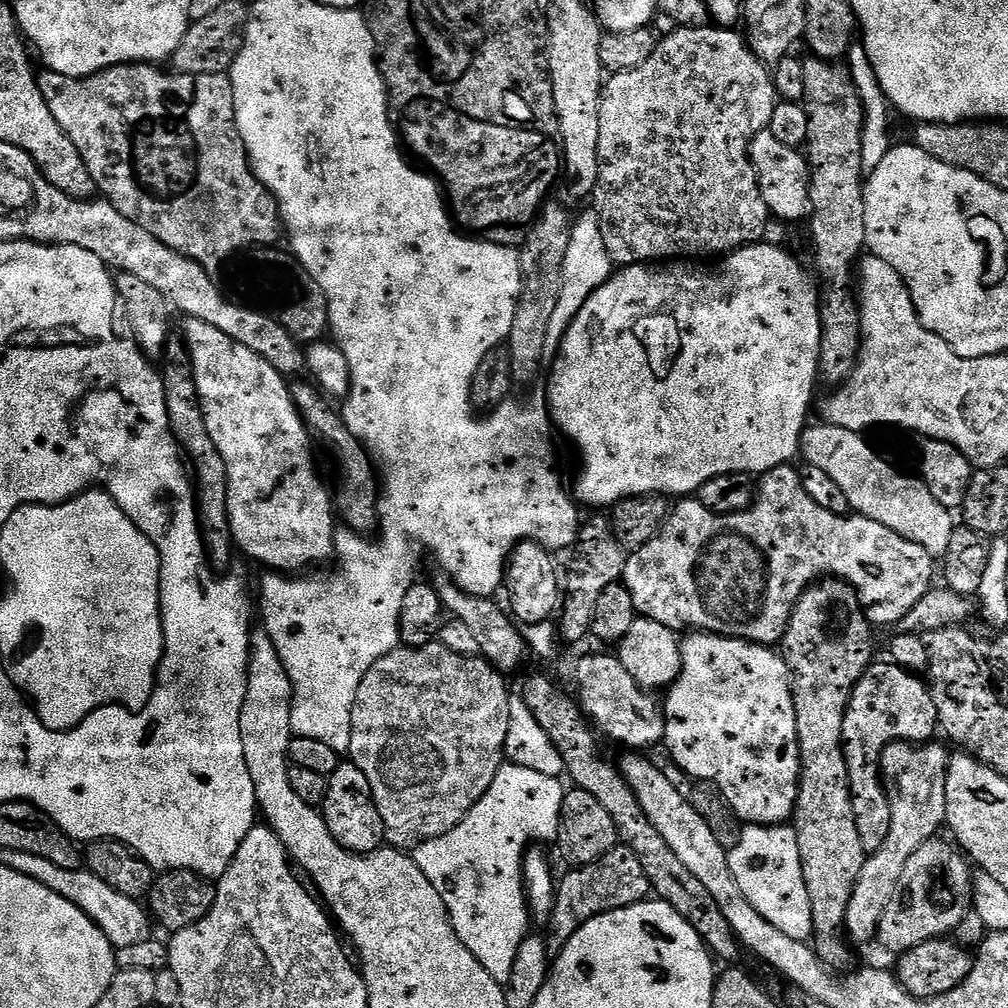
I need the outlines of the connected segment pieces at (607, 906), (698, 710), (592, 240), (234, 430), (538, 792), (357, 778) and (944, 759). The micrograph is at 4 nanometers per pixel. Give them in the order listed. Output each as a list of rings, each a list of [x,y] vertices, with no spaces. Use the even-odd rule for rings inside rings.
[[[623,846],[611,848],[606,854],[602,854],[602,858],[573,867],[571,870],[573,872],[559,877],[554,910],[546,925],[546,943],[549,953],[552,954],[559,954],[566,946],[566,942],[570,942],[572,935],[595,916],[631,904],[639,904],[641,900],[649,899],[652,892],[650,878],[646,878],[646,870],[642,870],[638,854]]]
[[[703,630],[693,631],[685,635],[680,642],[682,654],[682,666],[678,678],[667,689],[663,697],[662,707],[664,710],[664,738],[663,747],[668,747],[672,760],[684,772],[698,773],[701,780],[712,780],[721,788],[725,802],[736,813],[741,821],[748,824],[767,824],[780,826],[791,821],[792,811],[796,809],[798,798],[798,786],[800,785],[800,751],[798,750],[798,726],[794,718],[794,698],[792,697],[792,675],[783,655],[775,647],[763,644],[751,644],[748,640],[736,640],[733,636],[716,636],[712,632]]]
[[[588,210],[581,216],[577,215],[572,226],[570,246],[566,250],[564,277],[560,287],[558,307],[554,310],[554,318],[550,318],[550,327],[546,333],[545,361],[551,362],[556,359],[566,330],[570,326],[570,322],[574,322],[578,310],[582,310],[586,298],[590,298],[590,294],[594,294],[594,290],[598,290],[598,286],[605,284],[613,274],[614,265],[606,246],[602,242],[602,230],[600,229],[598,214],[594,210]]]
[[[188,318],[184,320],[184,333],[182,339],[188,345],[192,361],[194,362],[194,378],[198,382],[198,394],[202,414],[206,418],[206,430],[210,430],[210,438],[214,438],[214,446],[218,446],[218,454],[222,454],[222,462],[226,462],[226,474],[228,475],[228,513],[230,514],[230,526],[232,538],[237,549],[240,548],[252,560],[265,564],[265,569],[285,574],[300,574],[313,566],[320,566],[323,560],[331,561],[336,550],[336,533],[338,531],[338,516],[334,511],[334,500],[322,485],[316,481],[316,460],[312,457],[313,437],[308,428],[302,422],[298,410],[292,401],[292,390],[289,381],[266,358],[254,354],[254,350],[246,350],[238,342],[234,342],[222,330],[210,326],[202,320]]]
[[[506,762],[494,774],[490,790],[478,798],[475,806],[467,812],[449,832],[422,840],[414,848],[414,859],[418,870],[430,878],[430,886],[438,890],[442,902],[448,911],[450,922],[460,941],[482,962],[486,974],[497,980],[501,986],[507,985],[514,970],[514,958],[518,958],[518,946],[530,935],[530,917],[528,899],[524,893],[524,854],[533,842],[556,840],[560,825],[560,811],[566,791],[566,784],[561,777],[550,777],[541,771]]]
[[[341,762],[328,777],[322,815],[330,834],[334,834],[334,838],[346,850],[363,854],[376,852],[385,847],[382,814],[378,814],[378,806],[374,802],[370,782],[366,782],[366,774],[362,774],[362,770],[358,770],[356,764]]]
[[[894,740],[884,747],[880,755],[880,778],[890,802],[890,834],[886,834],[886,842],[882,842],[882,846],[878,846],[878,850],[874,850],[865,859],[862,874],[858,874],[858,882],[854,882],[854,894],[850,898],[850,906],[846,910],[844,919],[847,939],[853,945],[868,944],[871,940],[873,943],[877,939],[880,918],[890,897],[898,890],[902,870],[906,870],[906,862],[910,862],[910,857],[914,855],[914,850],[918,850],[918,846],[933,839],[939,833],[936,831],[945,827],[946,770],[950,752],[947,752],[940,744],[928,743],[924,742],[917,746],[907,740]]]

